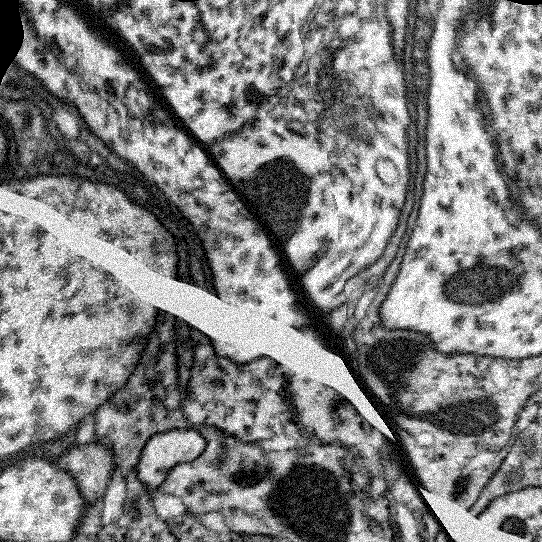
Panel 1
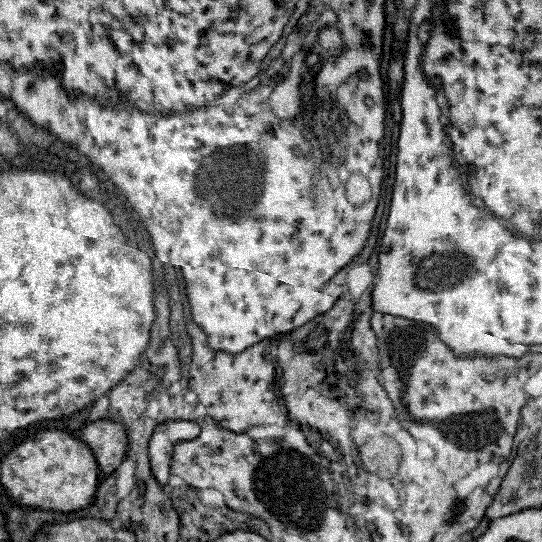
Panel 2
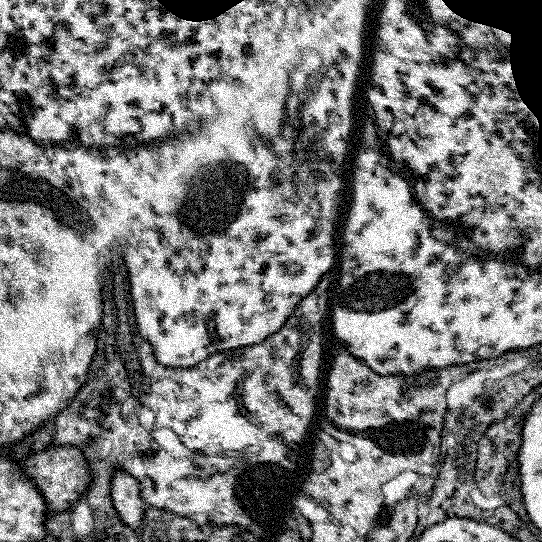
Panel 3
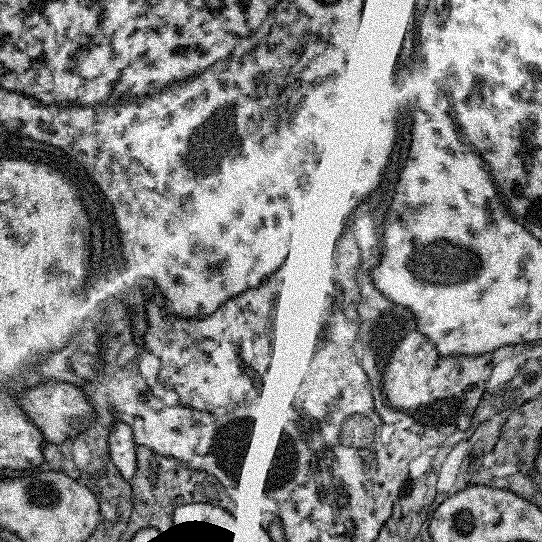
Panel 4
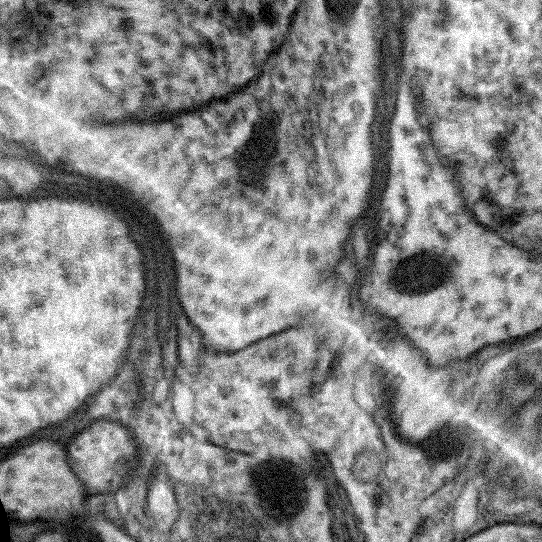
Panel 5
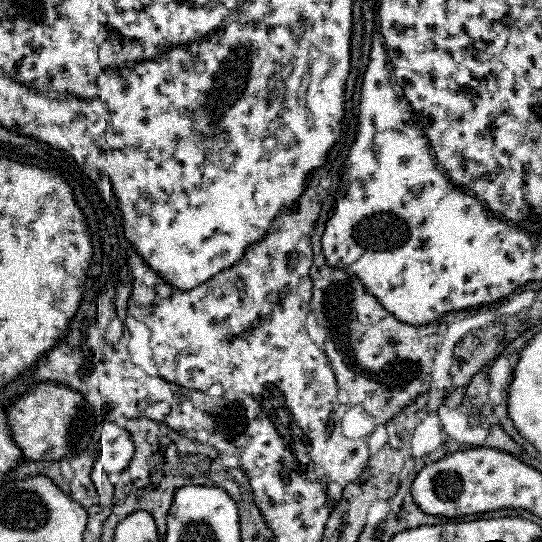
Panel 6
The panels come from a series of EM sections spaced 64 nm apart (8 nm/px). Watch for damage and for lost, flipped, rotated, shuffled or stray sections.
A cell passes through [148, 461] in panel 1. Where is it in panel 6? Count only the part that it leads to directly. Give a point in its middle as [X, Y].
[113, 448]

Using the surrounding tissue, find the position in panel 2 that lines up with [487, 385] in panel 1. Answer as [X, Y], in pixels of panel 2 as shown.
[495, 385]

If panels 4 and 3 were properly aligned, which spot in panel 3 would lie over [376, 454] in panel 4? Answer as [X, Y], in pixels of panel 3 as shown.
[335, 478]

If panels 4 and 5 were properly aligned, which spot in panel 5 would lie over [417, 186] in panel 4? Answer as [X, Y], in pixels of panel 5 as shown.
[399, 203]

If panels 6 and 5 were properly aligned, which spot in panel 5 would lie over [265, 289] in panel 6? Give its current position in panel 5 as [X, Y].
[316, 355]

